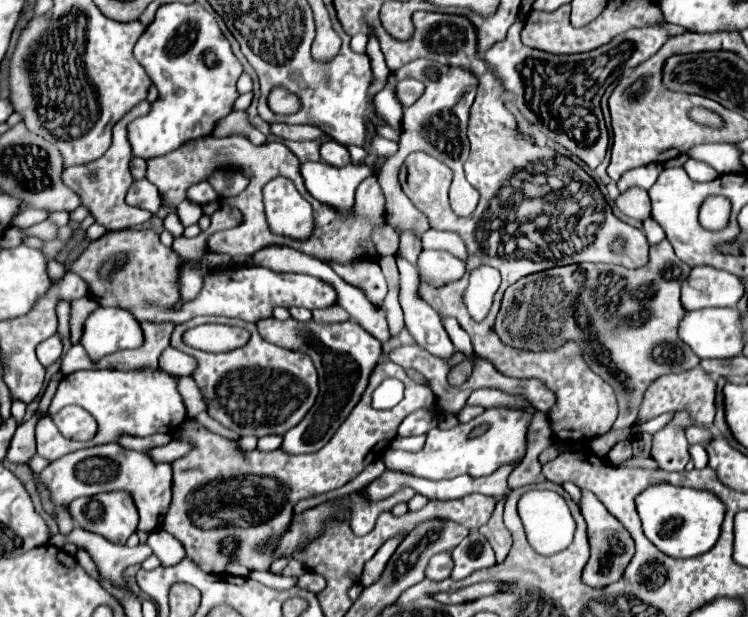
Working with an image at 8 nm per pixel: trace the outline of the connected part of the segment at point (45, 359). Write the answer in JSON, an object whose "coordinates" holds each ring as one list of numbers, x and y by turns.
{"coordinates":[[58,334,50,336,46,342,38,344,36,356,38,356,38,360,40,360,40,364,44,368,48,368,52,362,56,362,62,356,62,340,60,340,60,336]]}

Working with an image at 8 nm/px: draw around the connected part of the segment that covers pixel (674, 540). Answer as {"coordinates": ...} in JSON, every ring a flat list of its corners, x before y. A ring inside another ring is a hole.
{"coordinates":[[654,484,636,496,636,510,642,518,644,534,658,550,672,558,690,558,708,552,718,542,726,506,710,490,694,490,676,484]]}

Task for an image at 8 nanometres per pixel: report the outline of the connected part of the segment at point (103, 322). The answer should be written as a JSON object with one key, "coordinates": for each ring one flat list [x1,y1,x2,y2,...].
{"coordinates":[[98,308,84,324,82,346,94,360,120,350,118,346,140,348,142,344,144,336,138,320,124,308]]}

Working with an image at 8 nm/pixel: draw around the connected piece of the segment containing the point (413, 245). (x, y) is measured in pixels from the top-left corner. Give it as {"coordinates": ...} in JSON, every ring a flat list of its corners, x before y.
{"coordinates":[[414,230,402,232,400,234,400,252,408,262,416,264,418,256,422,252,422,236,418,236]]}

